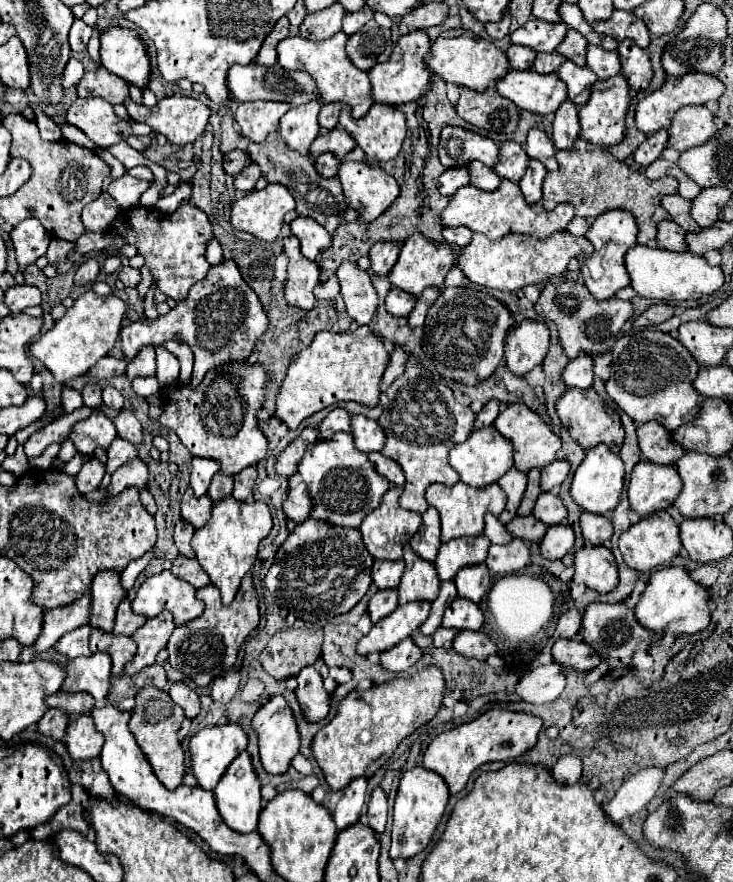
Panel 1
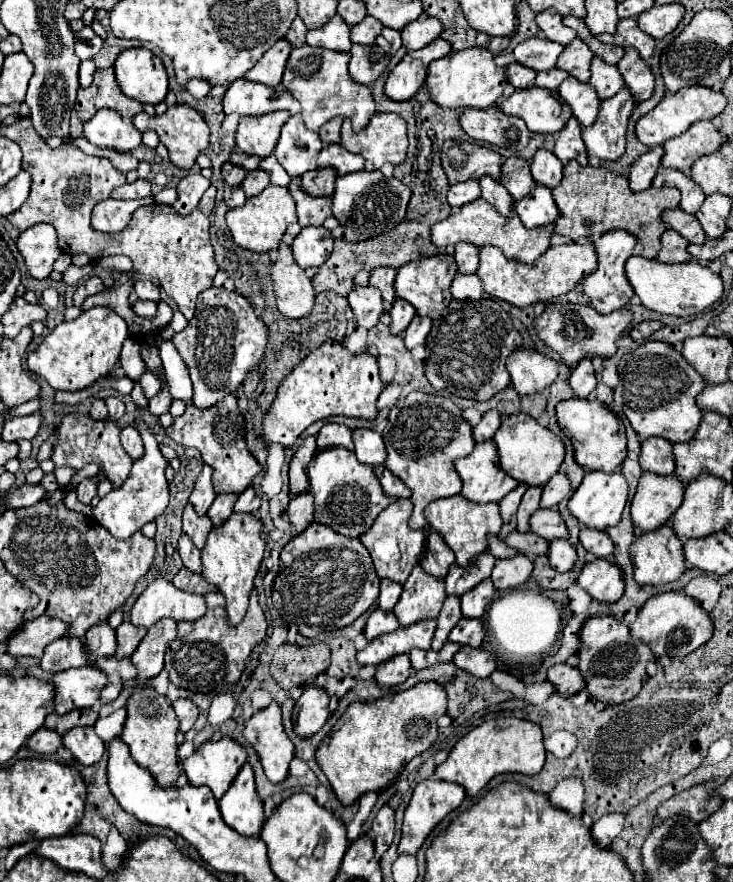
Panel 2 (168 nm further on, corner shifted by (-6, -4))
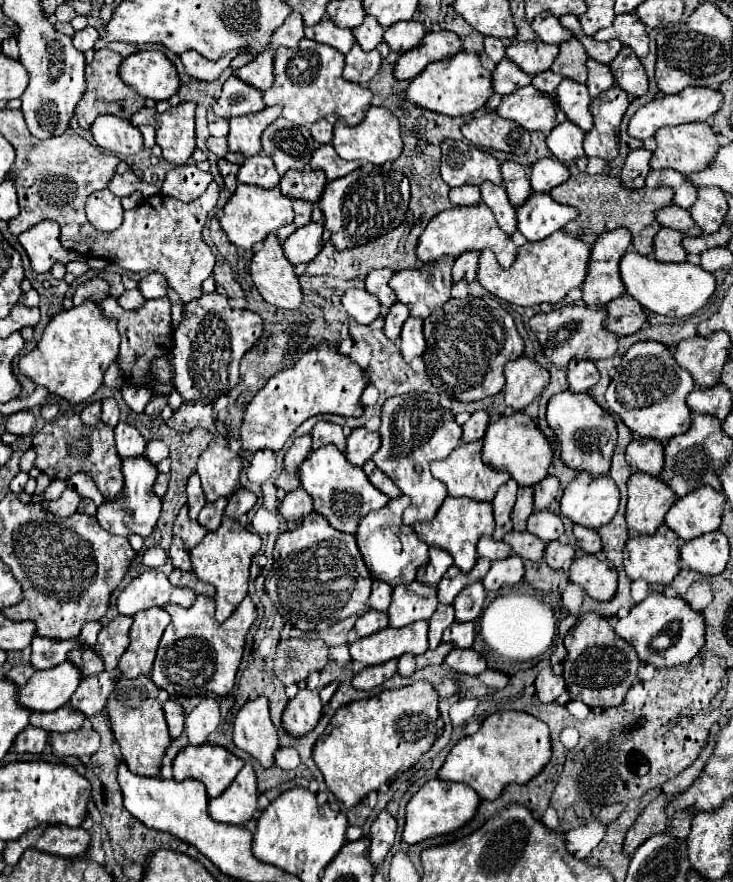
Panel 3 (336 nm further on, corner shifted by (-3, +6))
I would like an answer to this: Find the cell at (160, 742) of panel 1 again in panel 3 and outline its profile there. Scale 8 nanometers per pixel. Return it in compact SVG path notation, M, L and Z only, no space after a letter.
M141 675L137 679L119 679L115 691L107 699L107 717L111 721L111 729L115 733L115 739L121 747L121 755L127 763L127 767L135 775L143 777L157 777L161 771L161 761L165 757L165 751L171 743L165 713L161 709L161 703L157 701L159 687L149 681L149 677Z

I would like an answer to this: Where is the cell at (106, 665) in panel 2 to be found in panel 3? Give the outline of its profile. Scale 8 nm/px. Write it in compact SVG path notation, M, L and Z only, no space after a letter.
M119 669L113 671L101 671L99 675L91 675L85 677L79 685L79 689L75 691L71 705L75 705L75 709L83 711L87 717L97 715L99 711L105 709L107 697L113 693L115 689L115 681L117 681Z

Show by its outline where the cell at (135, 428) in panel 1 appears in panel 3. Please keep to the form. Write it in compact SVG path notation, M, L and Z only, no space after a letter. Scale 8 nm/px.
M119 421L115 427L115 443L117 443L117 453L121 455L121 459L137 457L145 451L143 435L133 425L123 421Z

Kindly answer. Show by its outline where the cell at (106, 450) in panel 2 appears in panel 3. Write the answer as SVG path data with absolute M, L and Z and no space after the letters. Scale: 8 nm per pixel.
M65 411L61 413L55 421L47 423L35 437L33 437L33 447L37 451L35 467L47 473L51 479L69 479L77 471L87 471L93 475L97 489L113 499L121 493L123 489L123 473L121 473L121 457L115 449L115 433L109 425L99 425L85 427L81 417L75 411Z

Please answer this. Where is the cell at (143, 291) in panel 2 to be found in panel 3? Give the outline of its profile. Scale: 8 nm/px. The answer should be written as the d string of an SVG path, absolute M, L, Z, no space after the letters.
M149 273L139 281L139 291L145 295L145 299L157 299L167 295L167 281L161 273Z

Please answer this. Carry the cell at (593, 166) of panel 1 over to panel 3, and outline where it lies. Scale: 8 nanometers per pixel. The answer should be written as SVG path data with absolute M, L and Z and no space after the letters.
M573 161L567 167L569 167L569 173L571 173L569 179L549 193L557 203L579 209L579 217L575 221L569 221L563 227L563 231L573 233L573 235L585 235L585 233L599 235L599 233L609 231L609 229L627 227L633 233L635 251L641 253L641 255L651 255L653 253L653 237L661 229L659 221L655 219L655 211L673 203L671 189L647 189L647 187L641 187L641 189L633 191L633 189L623 187L619 177L583 173L583 171L579 171L575 167Z

